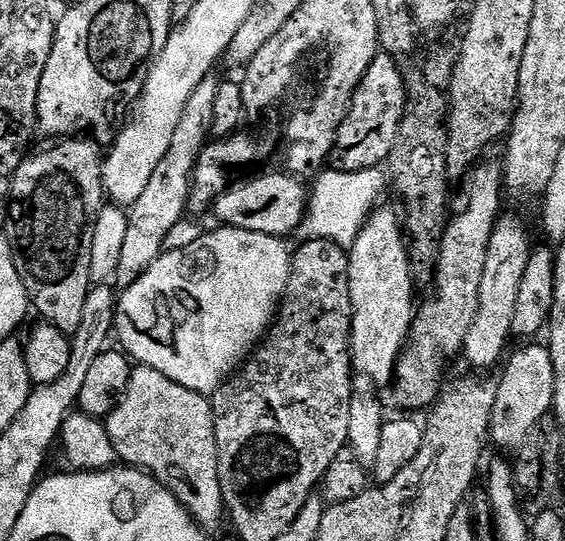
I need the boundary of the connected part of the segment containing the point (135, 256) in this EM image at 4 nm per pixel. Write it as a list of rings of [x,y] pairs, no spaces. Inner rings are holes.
[[[214,75],[206,76],[193,90],[189,102],[185,102],[181,122],[177,122],[177,130],[173,134],[173,142],[169,142],[169,150],[165,158],[161,158],[161,166],[153,170],[153,178],[149,178],[149,186],[141,193],[141,198],[130,205],[127,212],[127,229],[125,243],[121,249],[121,262],[117,262],[117,270],[113,277],[119,286],[132,284],[159,256],[163,255],[167,239],[171,231],[179,224],[183,212],[188,211],[187,199],[191,193],[191,179],[195,174],[203,149],[207,147],[213,136],[213,102],[217,98],[220,81]]]

